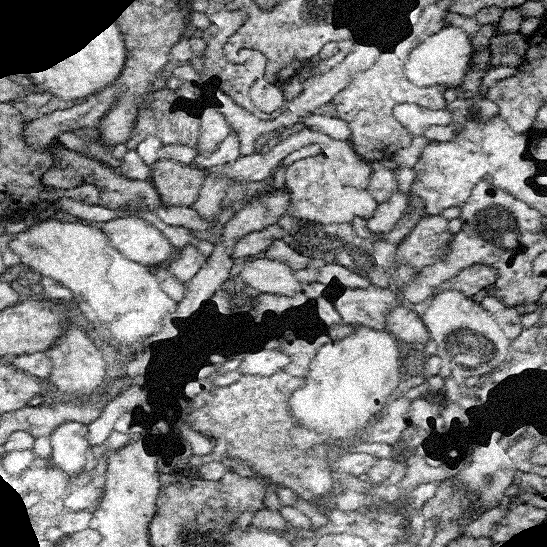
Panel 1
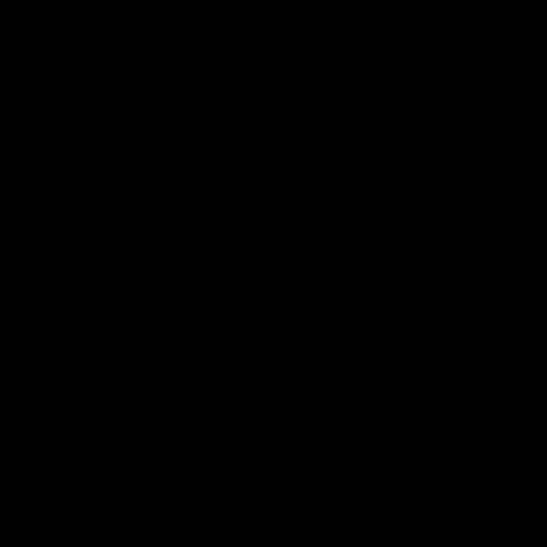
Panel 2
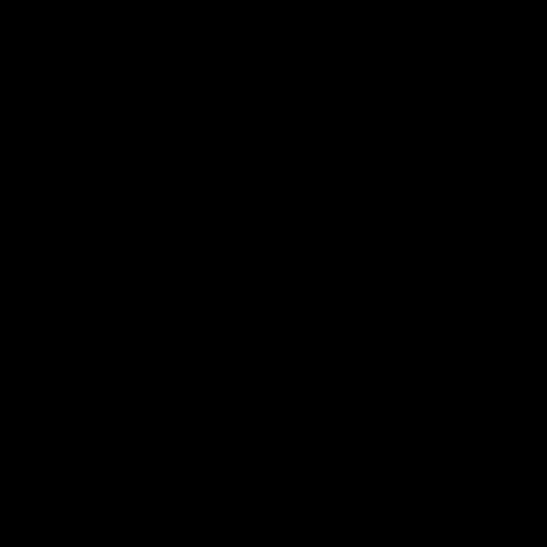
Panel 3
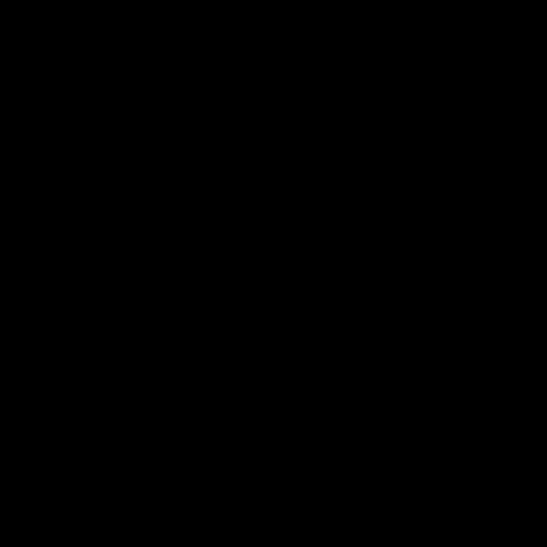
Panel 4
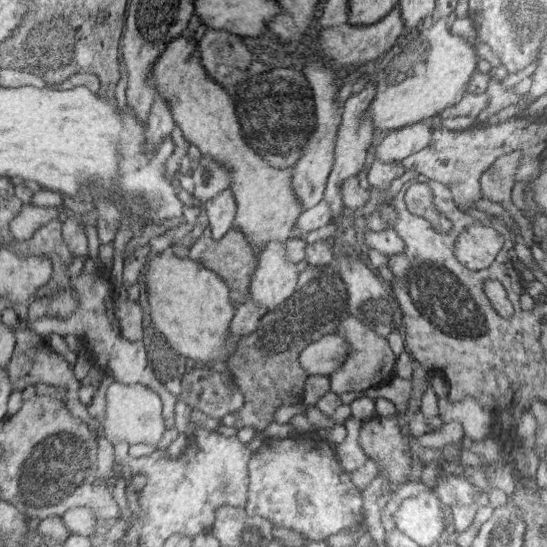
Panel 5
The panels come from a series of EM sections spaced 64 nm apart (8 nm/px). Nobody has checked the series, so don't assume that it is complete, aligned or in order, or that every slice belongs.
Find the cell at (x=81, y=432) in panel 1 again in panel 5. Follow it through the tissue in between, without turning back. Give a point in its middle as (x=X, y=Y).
(x=233, y=9)

